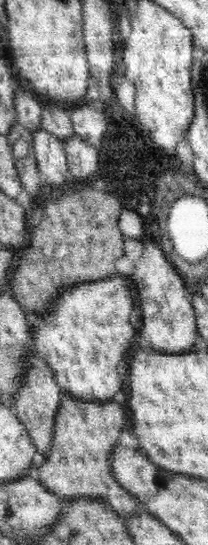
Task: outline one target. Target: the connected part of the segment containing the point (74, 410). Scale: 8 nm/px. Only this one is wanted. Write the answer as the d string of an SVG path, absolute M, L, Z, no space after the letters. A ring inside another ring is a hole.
M61 392L61 394L60 407L56 412L56 423L51 440L52 448L45 457L39 455L36 463L39 481L52 494L60 496L64 501L76 497L89 497L110 505L112 510L123 519L135 516L135 513L142 511L145 507L136 497L118 484L111 469L112 463L110 463L112 450L118 445L120 431L129 430L130 418L127 405L122 399L109 402L87 402L77 400L66 392Z

